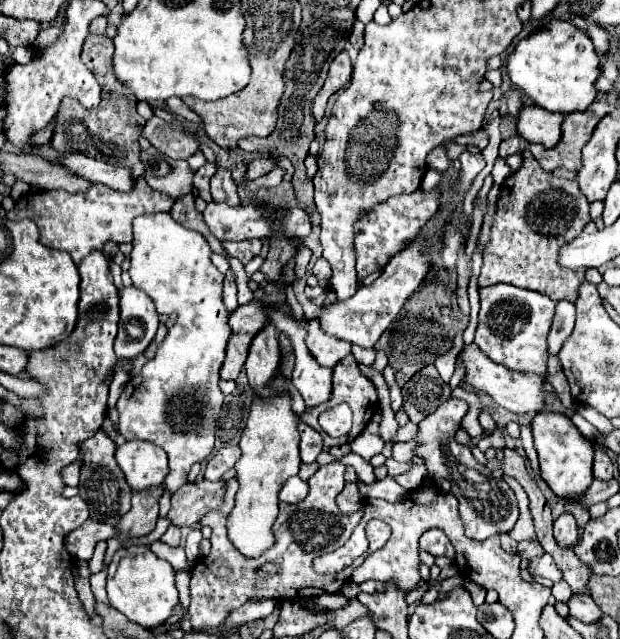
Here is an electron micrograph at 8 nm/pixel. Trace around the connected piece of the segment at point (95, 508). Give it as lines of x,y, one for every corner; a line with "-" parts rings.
98,430
92,438
88,438
80,448
82,472
80,472
80,484
78,484
80,498
90,508
90,518
104,524
112,524
112,526
116,526
120,522
120,516
128,512
130,498
132,498
132,488
128,486
122,470
114,460
114,450
116,450
116,444
102,430

